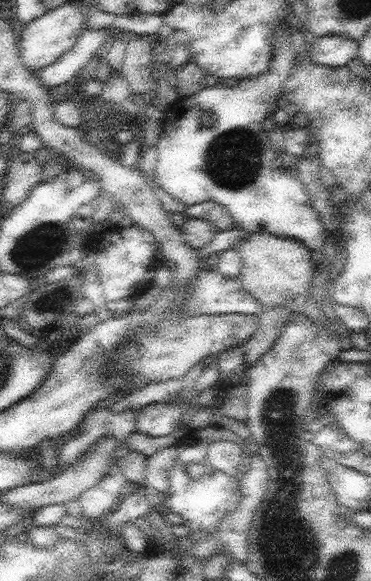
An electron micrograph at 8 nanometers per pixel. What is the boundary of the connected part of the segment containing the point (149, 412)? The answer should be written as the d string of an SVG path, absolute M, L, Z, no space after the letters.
M162 400L150 404L138 412L136 431L153 436L163 437L178 429L185 412L185 405L170 405Z

